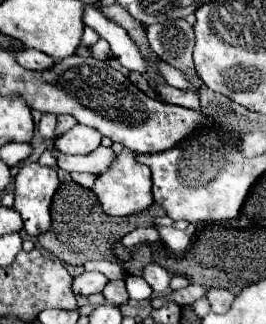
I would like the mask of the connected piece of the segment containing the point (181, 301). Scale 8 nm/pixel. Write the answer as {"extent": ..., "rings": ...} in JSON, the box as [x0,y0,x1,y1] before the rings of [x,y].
{"extent":[151,285,207,307],"rings":[[[187,285],[185,289],[179,289],[179,291],[171,291],[169,295],[165,295],[165,297],[157,297],[157,299],[153,299],[151,301],[151,305],[153,307],[163,307],[165,303],[169,303],[169,301],[173,301],[173,303],[177,303],[177,305],[193,305],[193,301],[197,301],[199,297],[203,297],[207,293],[207,289],[203,289],[201,285]]]}

